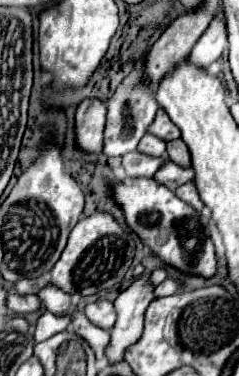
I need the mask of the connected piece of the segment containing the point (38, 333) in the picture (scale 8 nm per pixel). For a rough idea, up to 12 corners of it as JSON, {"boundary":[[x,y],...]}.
{"boundary":[[45,311],[35,327],[35,343],[65,331],[67,317]]}

